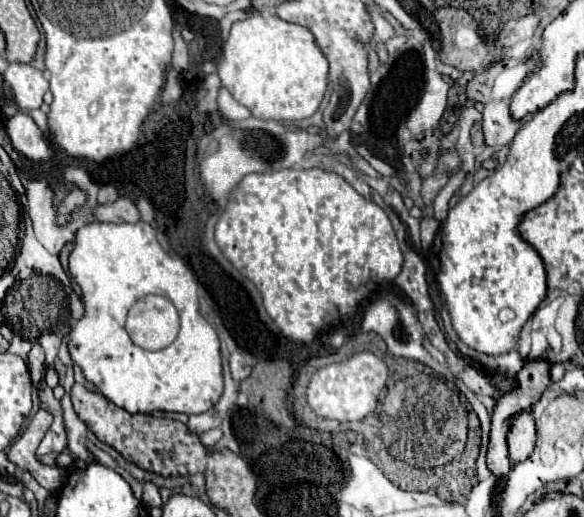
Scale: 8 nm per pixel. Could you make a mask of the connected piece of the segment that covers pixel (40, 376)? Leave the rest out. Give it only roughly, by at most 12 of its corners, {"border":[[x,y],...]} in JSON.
{"border":[[39,343],[29,353],[33,385],[45,379],[45,355]]}

